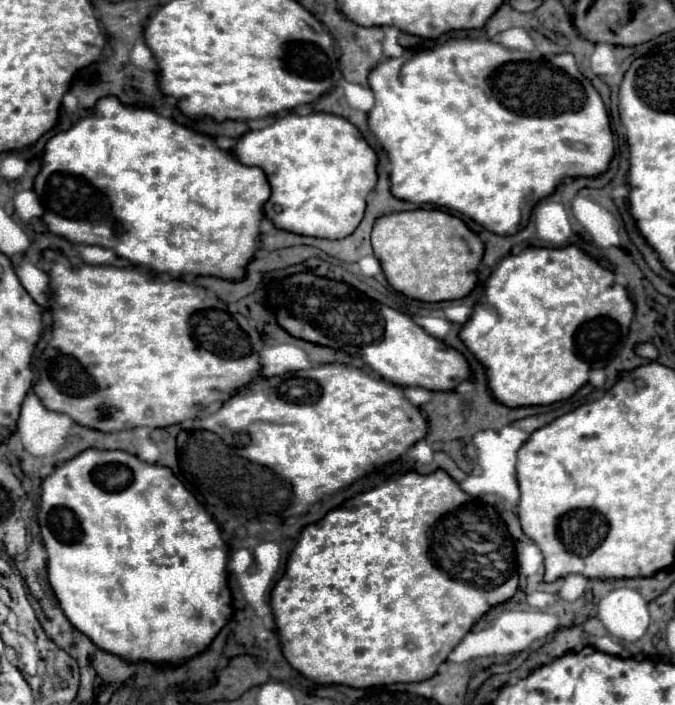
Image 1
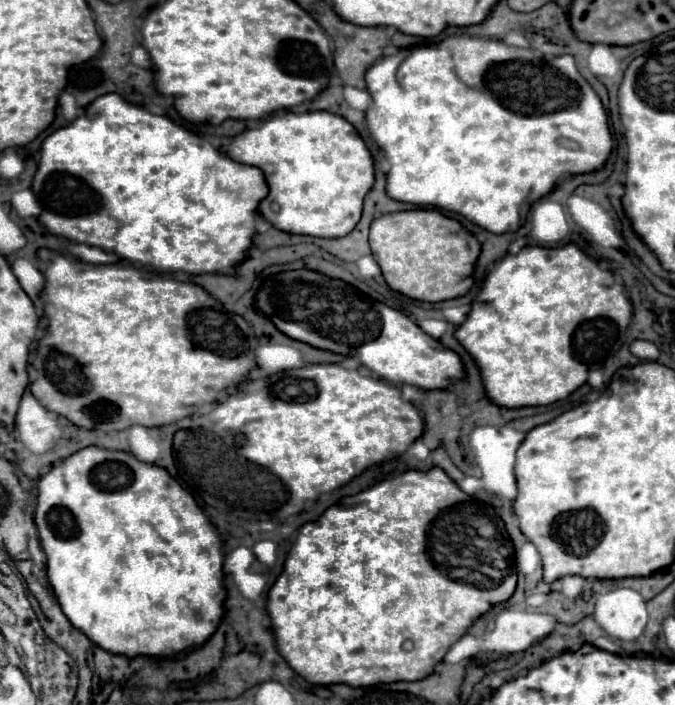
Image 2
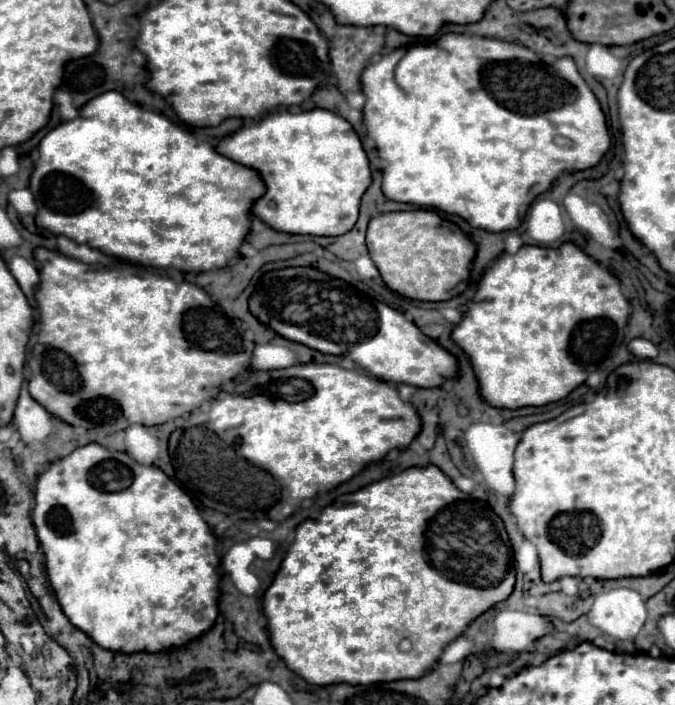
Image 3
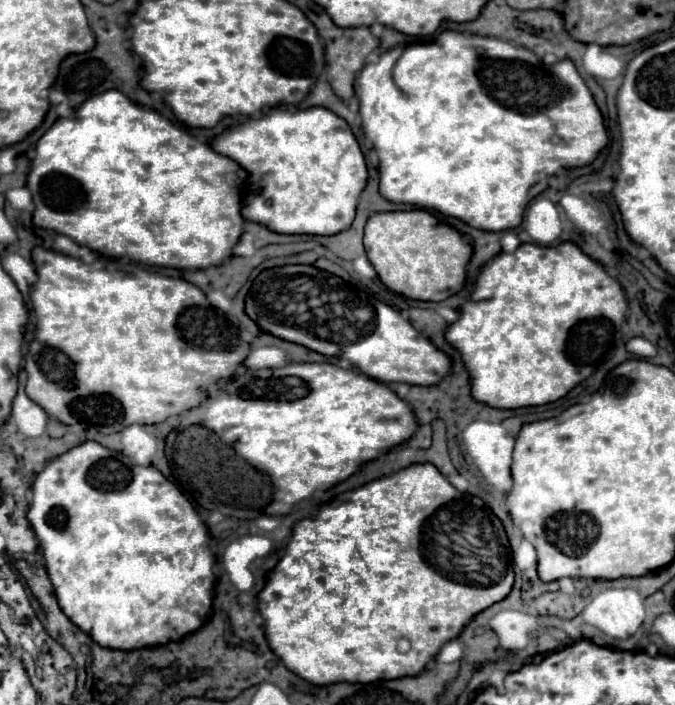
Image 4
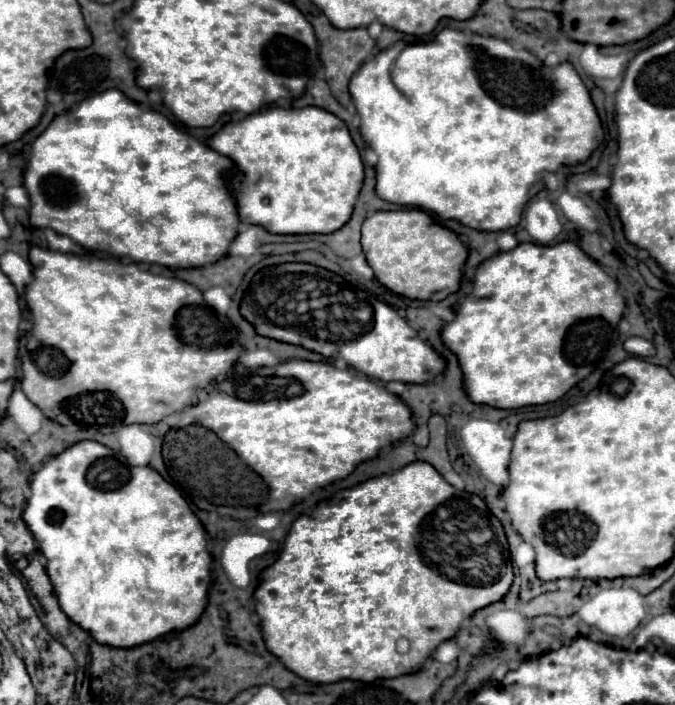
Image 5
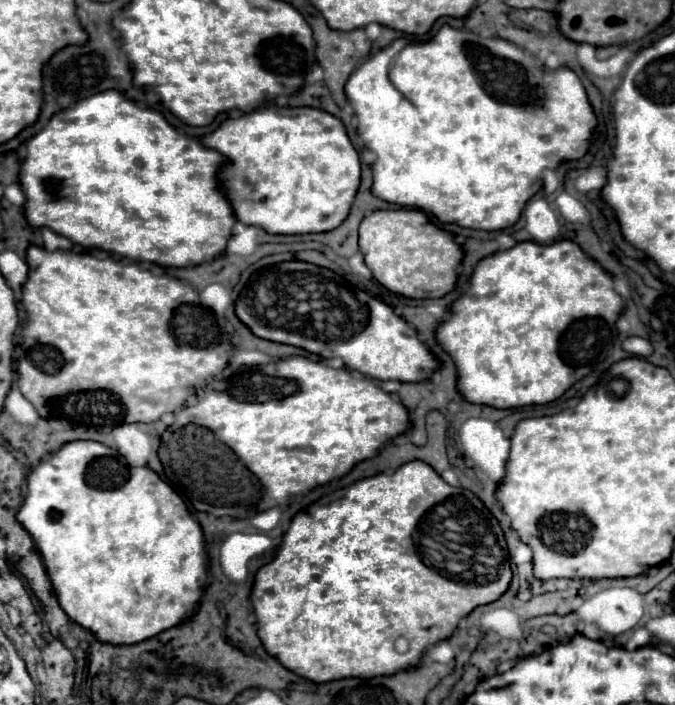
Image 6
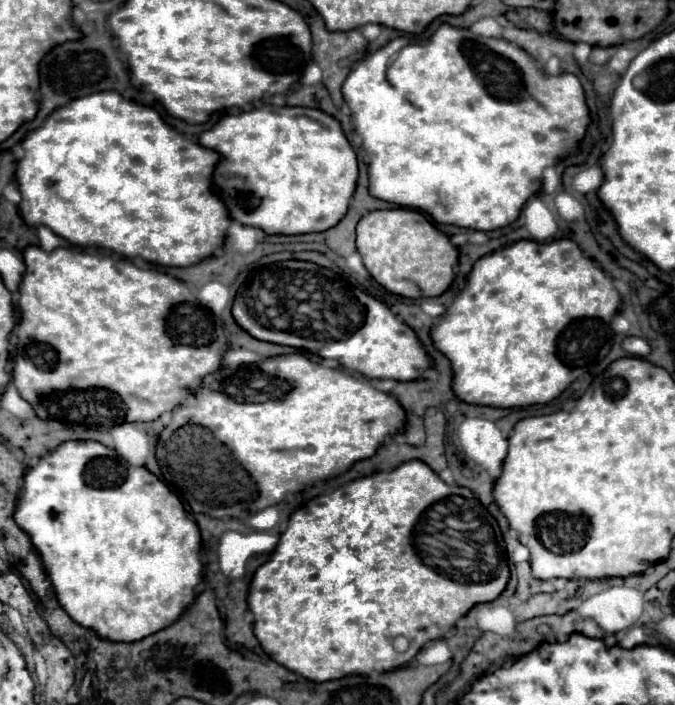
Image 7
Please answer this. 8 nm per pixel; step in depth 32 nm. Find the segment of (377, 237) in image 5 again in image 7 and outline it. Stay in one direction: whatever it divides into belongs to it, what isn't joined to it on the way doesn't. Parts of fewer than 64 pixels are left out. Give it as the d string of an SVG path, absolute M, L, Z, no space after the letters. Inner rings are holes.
M392 208L392 210L374 210L360 218L356 224L356 248L362 256L362 262L370 276L384 286L388 292L404 298L422 298L422 296L440 296L454 278L454 264L458 262L458 250L446 234L436 230L420 212L410 208Z

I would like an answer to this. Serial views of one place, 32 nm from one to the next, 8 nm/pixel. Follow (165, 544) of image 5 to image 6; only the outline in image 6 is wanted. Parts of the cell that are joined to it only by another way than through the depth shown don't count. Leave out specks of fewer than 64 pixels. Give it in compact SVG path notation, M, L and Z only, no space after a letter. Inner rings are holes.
M80 440L80 442L66 442L58 452L50 454L36 468L32 468L32 472L26 478L26 486L28 486L28 492L22 500L22 506L20 506L20 512L16 518L20 520L20 524L24 524L24 530L32 536L32 540L40 552L62 610L76 624L92 630L96 634L96 638L102 642L136 644L136 642L142 642L146 638L160 634L162 630L168 630L168 628L180 624L194 612L194 608L198 606L198 602L202 598L202 586L206 584L206 554L204 554L202 528L190 516L190 512L188 512L186 504L180 500L180 496L166 482L162 482L158 478L158 474L154 474L150 468L130 466L116 450L112 450L100 442Z

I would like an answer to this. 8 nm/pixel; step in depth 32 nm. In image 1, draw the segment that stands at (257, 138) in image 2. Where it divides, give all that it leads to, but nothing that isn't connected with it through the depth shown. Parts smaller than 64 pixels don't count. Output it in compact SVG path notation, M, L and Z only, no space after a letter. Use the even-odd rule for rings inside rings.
M294 112L280 114L274 118L272 124L242 134L236 146L230 150L230 154L236 156L236 160L240 160L246 166L258 166L264 170L272 188L272 194L264 204L264 216L272 220L276 228L302 236L338 240L352 234L364 216L366 196L374 190L378 182L376 176L378 158L374 150L366 144L366 140L362 138L362 134L354 124L350 124L342 116L328 112L314 112L306 116Z

